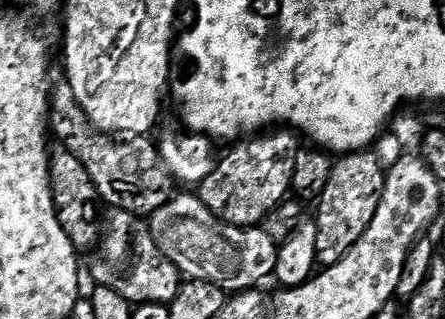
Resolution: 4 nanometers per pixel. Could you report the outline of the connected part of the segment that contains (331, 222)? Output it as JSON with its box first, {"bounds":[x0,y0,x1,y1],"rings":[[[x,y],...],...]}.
{"bounds":[315,149,386,268],"rings":[[[371,149],[357,150],[354,154],[345,154],[335,159],[332,171],[330,172],[330,184],[326,184],[326,192],[318,200],[320,206],[320,216],[315,217],[316,227],[318,228],[318,256],[317,263],[321,267],[327,268],[338,264],[358,240],[362,240],[362,232],[366,228],[373,226],[374,212],[378,212],[378,204],[382,204],[382,192],[384,191],[384,175],[386,173],[385,163],[380,163],[380,158],[372,154]]]}

